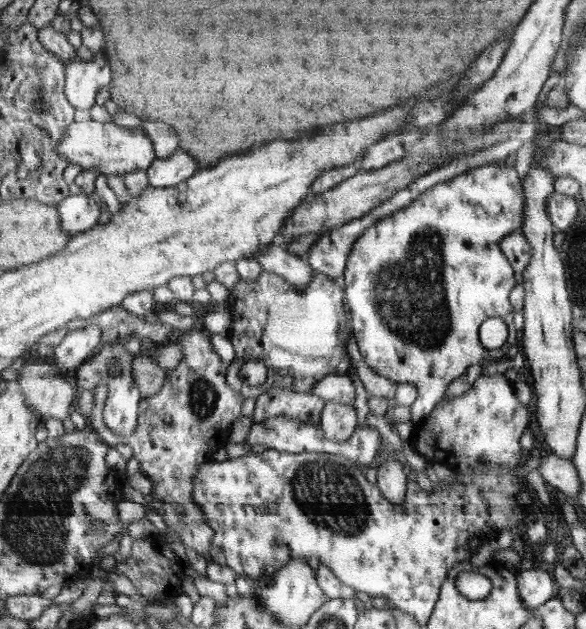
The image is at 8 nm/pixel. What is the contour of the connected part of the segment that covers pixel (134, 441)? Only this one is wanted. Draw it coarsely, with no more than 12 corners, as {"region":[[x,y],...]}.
{"region":[[209,333],[179,336],[183,362],[140,402],[132,447],[185,546],[210,559],[215,530],[194,499],[200,466],[231,440],[245,397]]}

